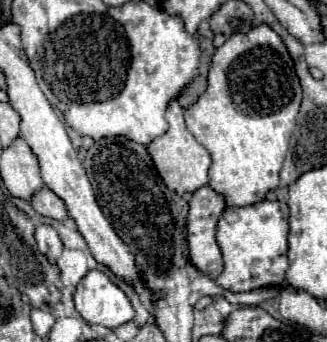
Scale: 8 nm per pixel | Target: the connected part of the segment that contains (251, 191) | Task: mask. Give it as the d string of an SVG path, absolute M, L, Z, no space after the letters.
M268 25L252 27L248 33L234 33L222 47L216 49L208 73L208 89L200 99L184 111L186 127L212 155L210 187L220 191L228 205L244 207L258 203L268 191L278 187L278 173L288 151L290 135L296 127L296 115L302 103L302 87L294 71L294 61L282 37Z

